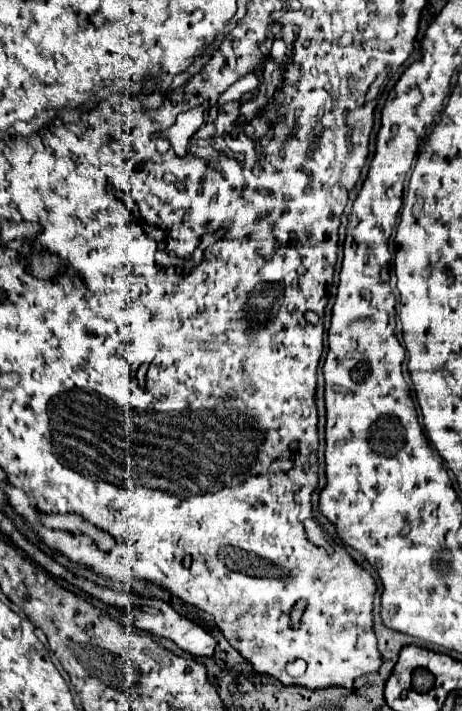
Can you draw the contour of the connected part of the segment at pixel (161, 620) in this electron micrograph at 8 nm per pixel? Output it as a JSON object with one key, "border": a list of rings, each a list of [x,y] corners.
{"border":[[[139,597],[139,619],[137,627],[145,629],[157,637],[165,637],[175,641],[183,651],[189,651],[193,655],[205,655],[211,657],[215,649],[213,637],[193,623],[191,619],[179,615],[171,603],[161,599],[147,599],[147,605],[143,605],[143,597]]]}

